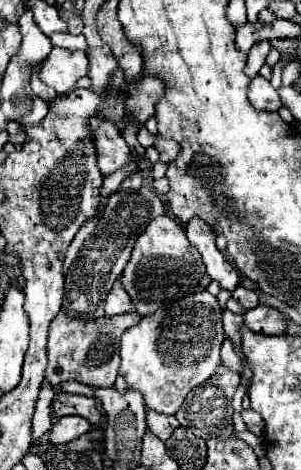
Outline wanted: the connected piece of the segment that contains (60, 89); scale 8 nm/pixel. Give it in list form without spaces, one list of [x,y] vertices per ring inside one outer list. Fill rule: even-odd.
[[[53,48],[51,54],[41,62],[39,66],[39,80],[51,88],[55,88],[57,94],[67,94],[75,88],[75,82],[85,76],[89,70],[89,62],[87,62],[87,54],[85,52],[71,52],[65,48]]]

